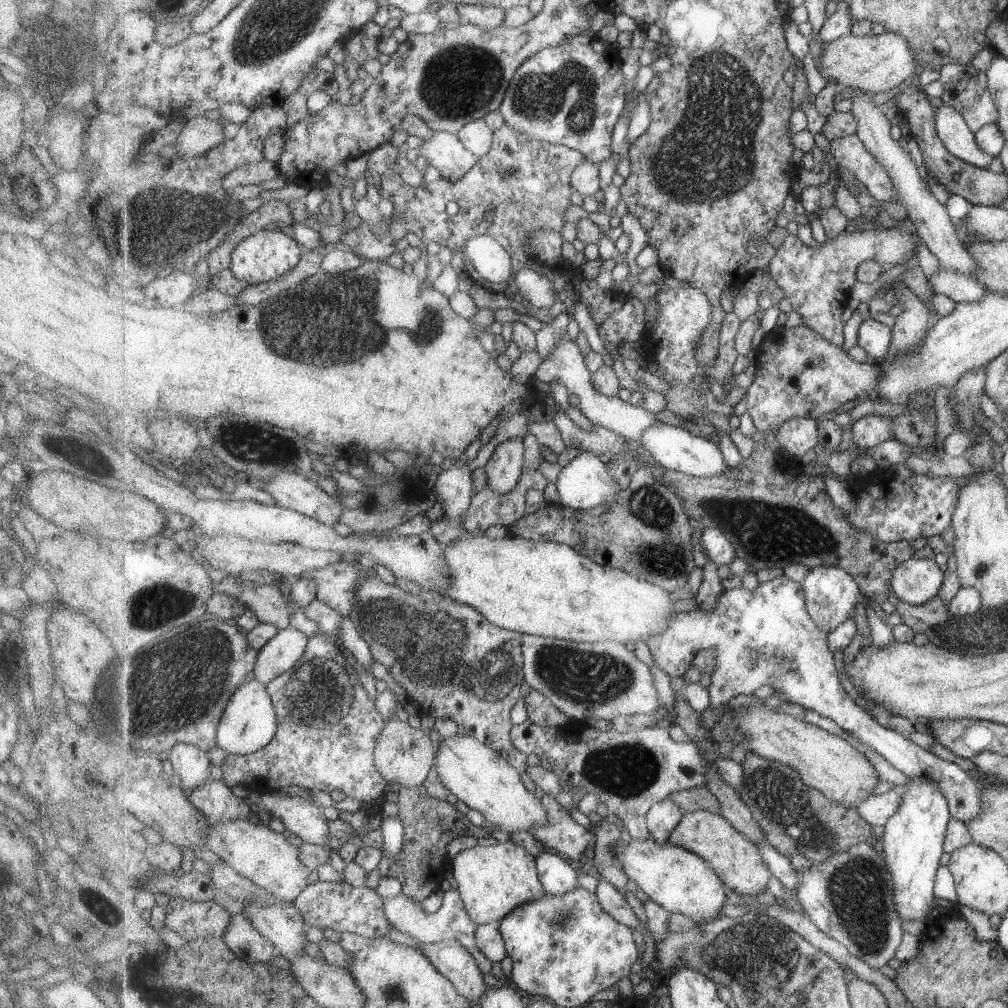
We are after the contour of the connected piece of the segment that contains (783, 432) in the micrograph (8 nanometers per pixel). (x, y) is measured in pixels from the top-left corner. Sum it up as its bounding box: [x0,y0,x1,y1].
[773,418,820,456]

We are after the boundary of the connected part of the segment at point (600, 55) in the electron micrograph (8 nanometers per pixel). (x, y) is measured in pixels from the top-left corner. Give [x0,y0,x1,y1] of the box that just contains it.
[499,32,629,166]

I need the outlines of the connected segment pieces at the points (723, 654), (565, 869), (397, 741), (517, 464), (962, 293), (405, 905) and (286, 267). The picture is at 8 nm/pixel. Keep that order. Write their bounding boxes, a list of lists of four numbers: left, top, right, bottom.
[[646,576,983,824],[536,851,581,896],[376,717,435,787],[485,438,525,494],[928,266,988,303],[383,890,493,974],[230,230,303,285]]

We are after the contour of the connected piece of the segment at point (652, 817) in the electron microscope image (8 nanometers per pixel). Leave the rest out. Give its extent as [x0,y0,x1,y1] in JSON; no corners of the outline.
[647,798,686,844]

